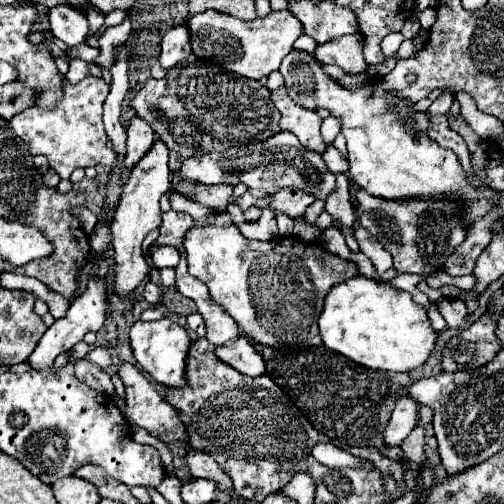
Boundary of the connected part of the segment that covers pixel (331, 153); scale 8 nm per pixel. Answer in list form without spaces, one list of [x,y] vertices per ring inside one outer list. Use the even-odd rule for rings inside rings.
[[[329,145],[321,157],[333,173],[347,173],[347,161],[343,159],[343,155],[333,145]]]

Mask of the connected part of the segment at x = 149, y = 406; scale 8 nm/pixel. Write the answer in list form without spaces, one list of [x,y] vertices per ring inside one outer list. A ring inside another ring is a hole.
[[[123,361],[119,365],[117,375],[121,377],[121,381],[125,385],[125,393],[127,393],[127,397],[125,397],[125,403],[127,403],[125,415],[127,415],[129,425],[143,427],[151,435],[155,435],[157,439],[165,441],[169,445],[169,449],[173,451],[173,463],[177,467],[177,477],[181,479],[181,483],[187,483],[187,479],[191,479],[191,473],[189,473],[189,469],[187,469],[187,465],[183,461],[183,455],[185,455],[185,449],[183,449],[185,447],[185,425],[181,423],[177,411],[157,393],[157,389],[147,381],[147,377],[135,365]]]

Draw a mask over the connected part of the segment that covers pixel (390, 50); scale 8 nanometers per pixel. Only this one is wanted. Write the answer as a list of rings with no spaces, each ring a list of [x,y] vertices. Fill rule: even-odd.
[[[401,33],[388,34],[381,42],[381,49],[383,54],[386,57],[391,57],[391,55],[394,55],[398,51],[403,41],[404,37],[401,35]]]

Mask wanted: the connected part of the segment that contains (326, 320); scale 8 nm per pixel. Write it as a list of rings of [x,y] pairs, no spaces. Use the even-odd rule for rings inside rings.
[[[355,275],[329,289],[319,317],[319,331],[327,349],[369,369],[385,371],[411,371],[423,365],[437,341],[425,309],[411,299],[411,293],[365,275]]]

